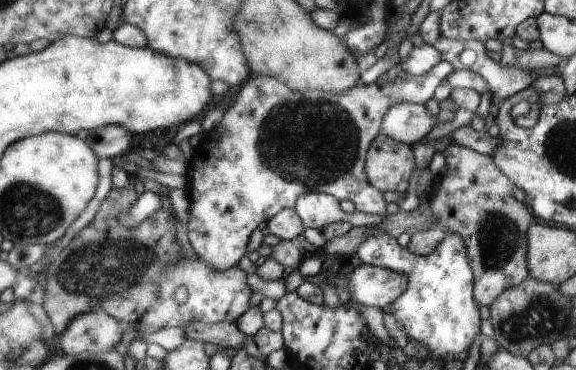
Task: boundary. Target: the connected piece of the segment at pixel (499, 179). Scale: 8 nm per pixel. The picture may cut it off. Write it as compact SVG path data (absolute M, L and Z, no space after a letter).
M452 143L442 155L447 171L432 181L432 191L423 199L433 213L433 223L425 232L414 234L407 248L416 255L427 256L447 235L458 234L467 246L468 259L474 269L476 303L489 306L500 293L520 285L530 275L527 231L534 223L534 217L524 201L516 201L510 195L515 185L490 156Z

